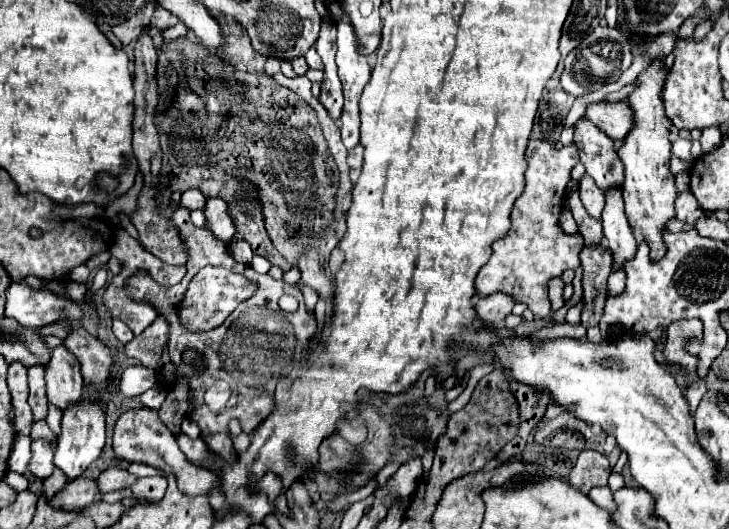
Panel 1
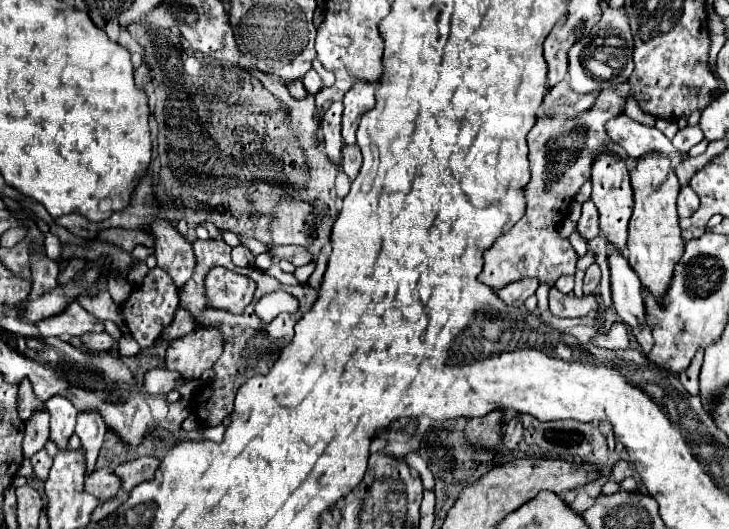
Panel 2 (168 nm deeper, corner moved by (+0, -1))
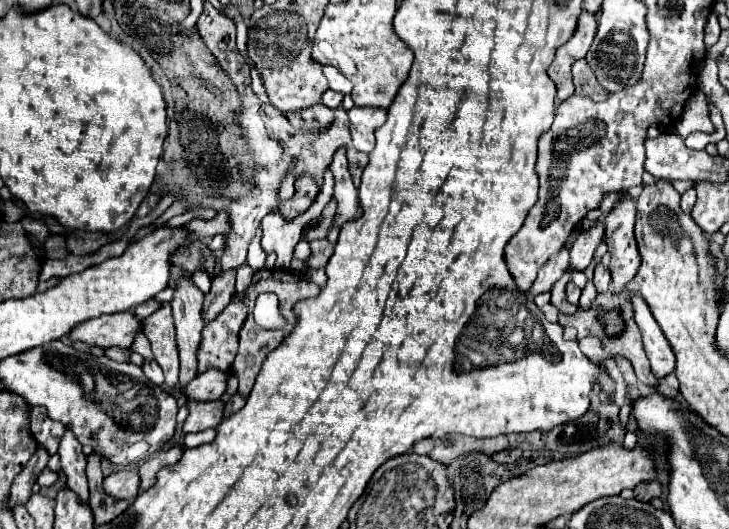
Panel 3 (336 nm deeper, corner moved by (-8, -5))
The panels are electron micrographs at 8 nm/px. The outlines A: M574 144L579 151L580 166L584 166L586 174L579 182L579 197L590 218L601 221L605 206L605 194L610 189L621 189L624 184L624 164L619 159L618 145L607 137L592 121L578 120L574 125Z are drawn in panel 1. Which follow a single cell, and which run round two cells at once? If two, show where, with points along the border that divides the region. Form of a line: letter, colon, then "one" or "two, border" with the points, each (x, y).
A: two, border (586, 173), (595, 184), (604, 194)

